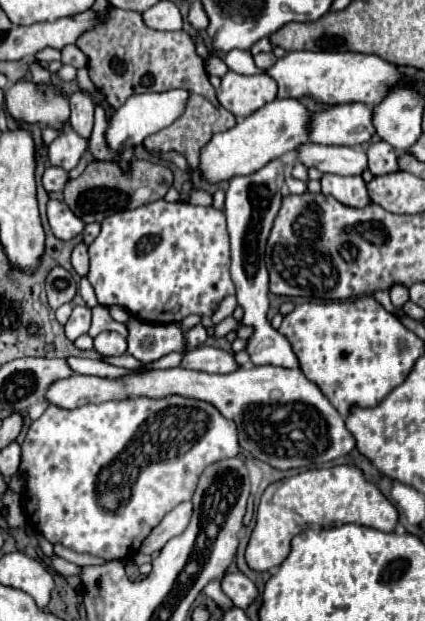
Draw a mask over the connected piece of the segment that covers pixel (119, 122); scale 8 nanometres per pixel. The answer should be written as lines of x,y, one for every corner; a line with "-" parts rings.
170,89
162,93
144,93
144,95
132,95
112,117
108,123
106,141
108,145
120,153
128,145
140,145
148,135
158,133
160,129
172,125
186,109
190,91
188,89

